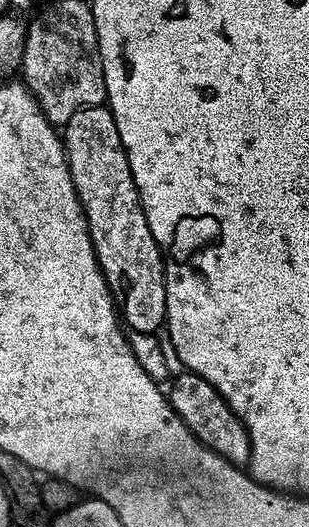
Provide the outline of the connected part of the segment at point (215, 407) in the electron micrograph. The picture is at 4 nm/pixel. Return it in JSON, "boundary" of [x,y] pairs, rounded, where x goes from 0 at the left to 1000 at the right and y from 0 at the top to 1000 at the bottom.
{"boundary":[[[599,702],[560,719],[570,721],[560,723],[557,736],[540,736],[537,748],[557,763],[560,776],[576,784],[576,791],[589,791],[599,806],[680,852],[693,852],[757,880],[799,880],[816,858],[803,818],[761,780],[744,776],[718,746],[706,746],[706,738],[680,731],[680,723],[667,723],[647,712],[631,712],[625,704]]]}

